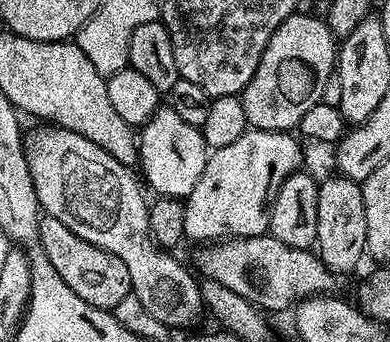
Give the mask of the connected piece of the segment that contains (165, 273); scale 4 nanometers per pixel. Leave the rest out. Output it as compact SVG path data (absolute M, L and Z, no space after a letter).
M39 127L43 129L35 129L32 133L28 132L23 138L23 151L27 156L27 166L31 172L33 179L33 187L35 194L39 200L39 208L44 214L53 219L61 219L61 223L65 223L65 227L69 227L69 231L73 231L73 235L77 235L81 239L85 239L85 243L93 243L93 247L101 247L101 251L109 251L109 255L117 255L117 259L121 259L121 263L125 263L125 267L129 267L129 279L131 280L131 291L134 300L139 300L139 305L152 317L155 321L160 321L163 325L187 325L200 312L204 312L205 306L203 304L203 296L199 290L199 281L191 275L192 270L182 265L174 256L174 252L160 249L155 244L151 237L151 228L149 227L149 215L147 210L149 208L148 198L143 198L144 186L131 174L132 170L126 165L117 163L117 159L113 159L113 155L109 155L101 147L97 147L97 143L89 143L89 139L85 139L81 135L77 135L68 129L60 129L58 127Z

